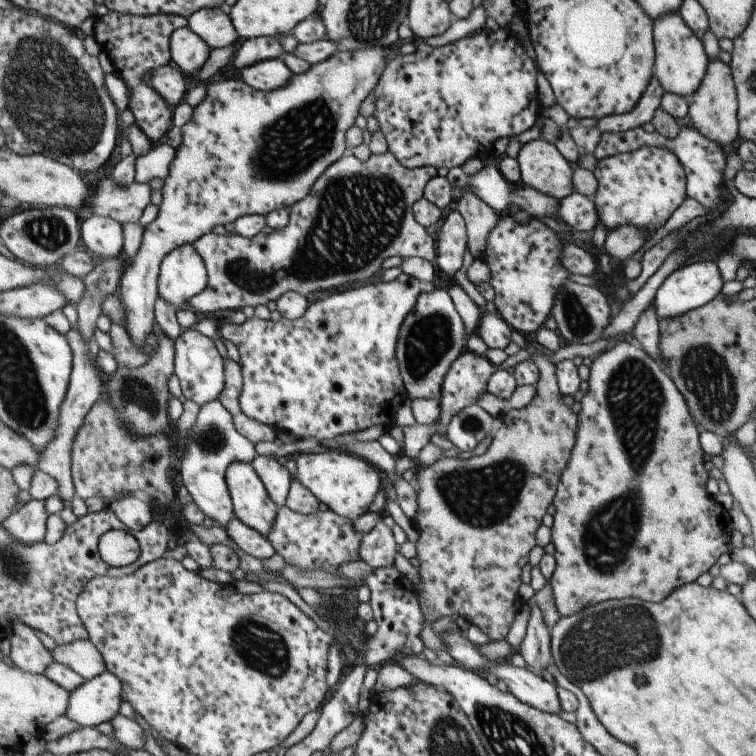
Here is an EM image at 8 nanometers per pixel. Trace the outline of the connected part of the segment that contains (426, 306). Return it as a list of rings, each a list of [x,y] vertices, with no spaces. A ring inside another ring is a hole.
[[[448,289],[421,293],[416,307],[401,327],[397,356],[408,396],[415,399],[437,399],[443,395],[445,377],[452,364],[464,354],[468,330],[464,318]]]

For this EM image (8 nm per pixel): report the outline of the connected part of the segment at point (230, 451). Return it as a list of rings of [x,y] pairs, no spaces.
[[[215,399],[200,407],[194,427],[188,432],[188,441],[184,452],[180,453],[179,471],[183,485],[187,488],[193,501],[199,505],[205,514],[226,528],[229,521],[235,517],[233,500],[229,494],[225,472],[233,462],[252,463],[256,459],[255,443],[240,433],[234,423],[232,412]]]

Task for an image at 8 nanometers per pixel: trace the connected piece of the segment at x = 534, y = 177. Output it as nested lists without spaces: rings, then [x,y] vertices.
[[[543,138],[527,141],[517,159],[522,170],[523,184],[560,199],[575,192],[575,166],[563,156],[555,143]]]

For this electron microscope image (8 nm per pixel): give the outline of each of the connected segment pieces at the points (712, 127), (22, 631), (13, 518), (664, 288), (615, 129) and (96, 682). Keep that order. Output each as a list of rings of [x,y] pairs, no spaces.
[[[719,58],[708,60],[705,74],[689,100],[687,115],[691,120],[691,126],[697,132],[706,139],[715,141],[719,146],[735,140],[735,136],[738,135],[736,90],[728,64],[724,64]]]
[[[15,620],[13,630],[10,660],[26,671],[43,674],[56,661],[53,653],[43,646],[39,636],[25,623]]]
[[[32,499],[26,504],[21,504],[1,525],[24,543],[31,544],[46,538],[49,517],[45,501]]]
[[[691,260],[677,267],[655,291],[651,303],[654,304],[654,311],[658,322],[662,318],[679,316],[688,310],[707,304],[713,297],[720,293],[723,284],[719,269],[713,260]]]
[[[655,77],[650,78],[643,94],[629,112],[604,116],[597,122],[597,128],[601,133],[618,133],[641,127],[646,122],[650,122],[653,112],[660,106],[663,93],[659,81]]]
[[[111,671],[85,681],[76,691],[73,691],[69,703],[69,719],[81,727],[95,727],[103,722],[111,722],[119,714],[123,704],[122,680]]]

